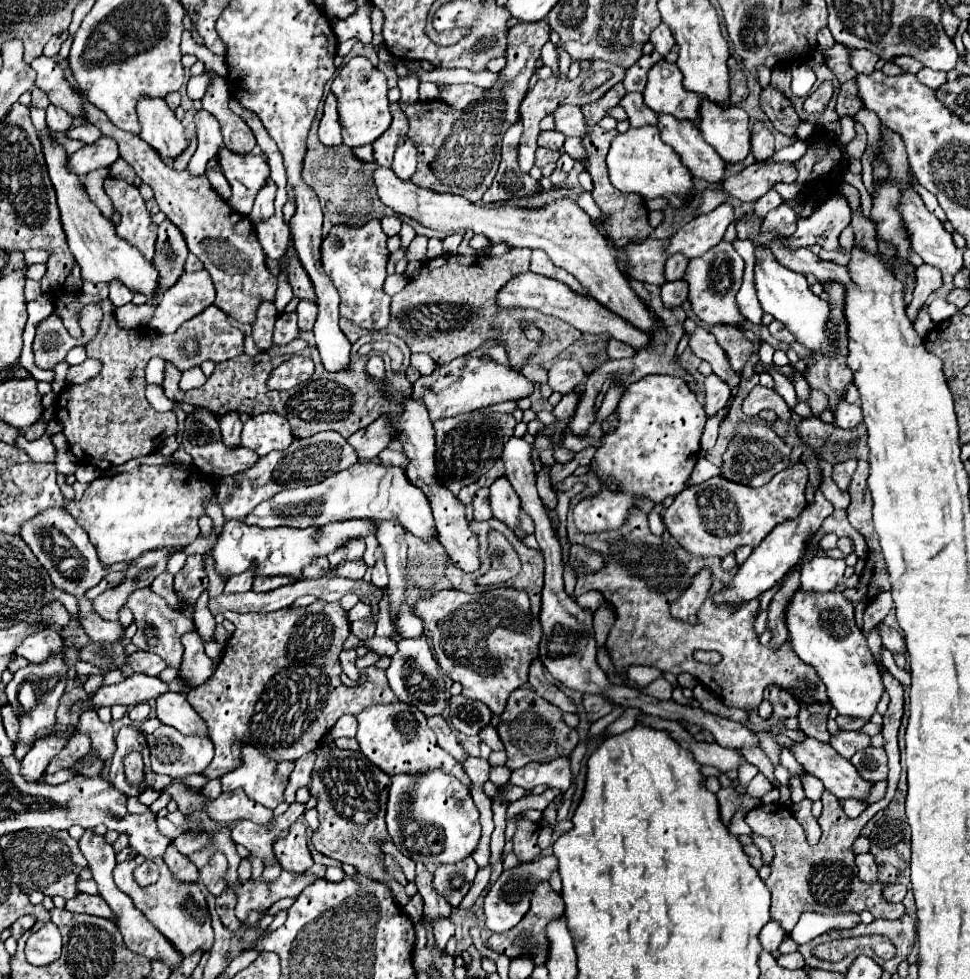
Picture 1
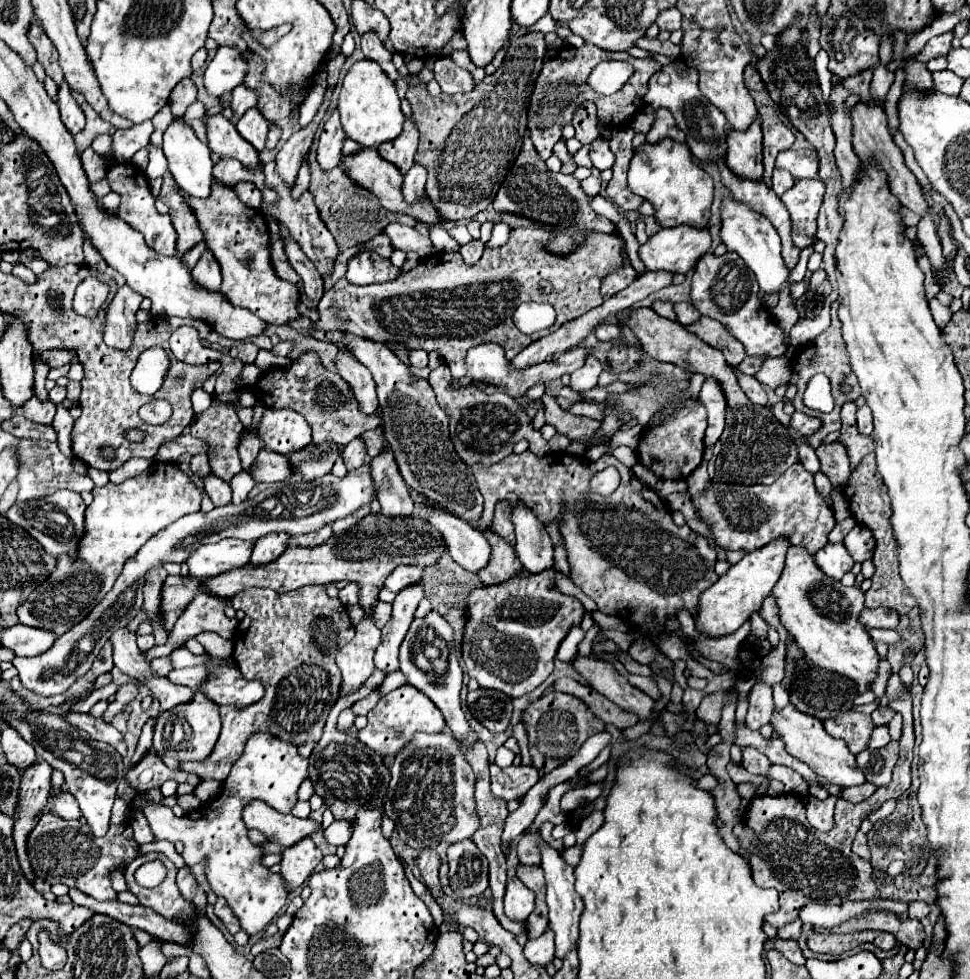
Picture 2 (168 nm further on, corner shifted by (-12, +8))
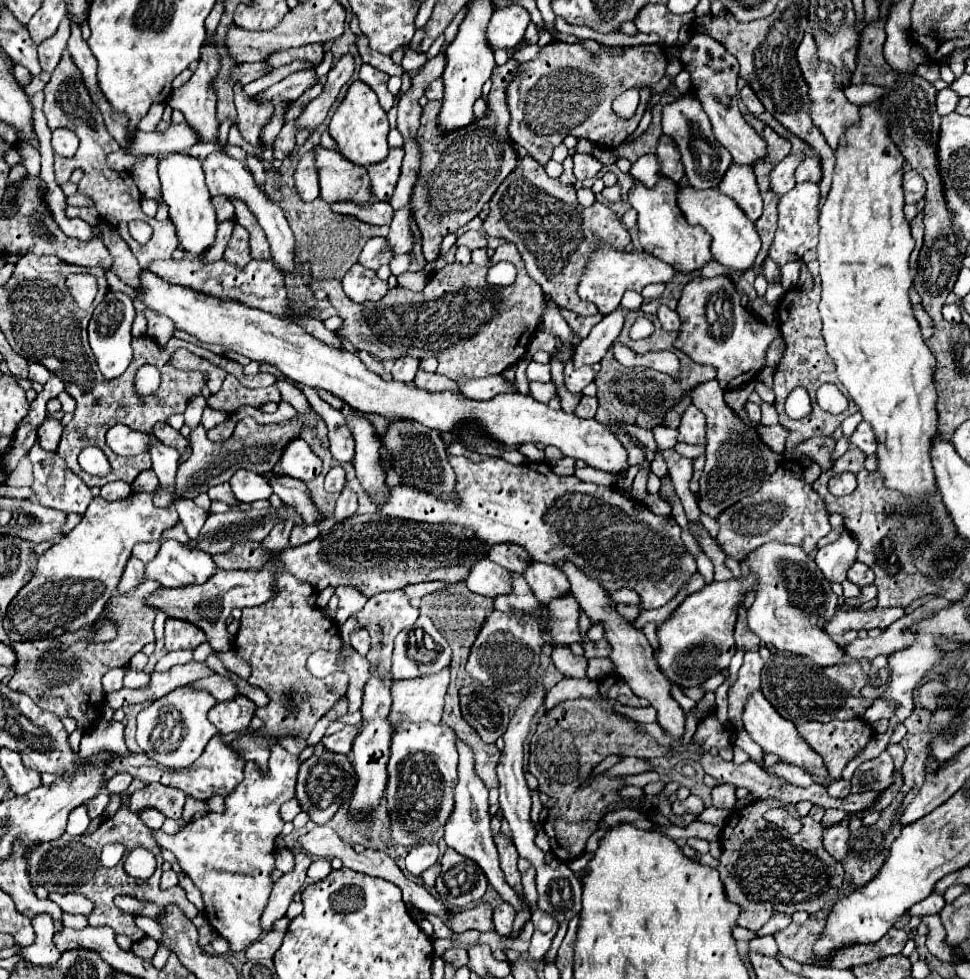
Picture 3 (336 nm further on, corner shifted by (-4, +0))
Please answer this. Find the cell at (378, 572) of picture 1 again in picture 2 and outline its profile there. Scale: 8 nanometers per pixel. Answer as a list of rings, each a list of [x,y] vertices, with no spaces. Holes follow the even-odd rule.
[[[399,567],[395,569],[389,577],[387,577],[387,583],[385,587],[393,593],[399,593],[403,591],[407,585],[415,585],[419,583],[423,577],[423,569],[421,567]]]

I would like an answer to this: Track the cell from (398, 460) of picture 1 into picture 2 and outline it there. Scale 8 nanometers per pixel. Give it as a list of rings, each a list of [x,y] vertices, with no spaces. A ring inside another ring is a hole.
[[[377,427],[377,429],[371,429],[371,431],[365,431],[361,435],[363,443],[365,443],[365,451],[369,457],[375,457],[383,447],[385,447],[385,437],[383,437],[383,429]]]

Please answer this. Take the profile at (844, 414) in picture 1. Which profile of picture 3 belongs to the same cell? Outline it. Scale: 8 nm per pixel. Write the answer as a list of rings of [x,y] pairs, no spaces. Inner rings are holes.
[[[861,421],[857,425],[857,429],[855,429],[855,433],[851,435],[851,443],[857,449],[861,449],[865,455],[873,455],[875,449],[877,449],[877,445],[875,445],[875,433],[871,431],[871,425],[865,423],[865,421]]]

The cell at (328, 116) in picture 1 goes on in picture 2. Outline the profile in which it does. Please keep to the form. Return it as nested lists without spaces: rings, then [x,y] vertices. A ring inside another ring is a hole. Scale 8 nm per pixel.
[[[335,111],[329,121],[323,125],[323,133],[317,147],[317,163],[323,171],[331,171],[341,161],[341,147],[343,147],[343,127],[339,123],[339,113]]]

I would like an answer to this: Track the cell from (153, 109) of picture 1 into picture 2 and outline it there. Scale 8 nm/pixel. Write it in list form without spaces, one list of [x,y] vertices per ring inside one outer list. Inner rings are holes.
[[[177,119],[169,125],[169,129],[165,131],[163,135],[163,153],[165,153],[165,159],[167,159],[167,167],[169,167],[169,173],[173,175],[175,183],[179,185],[179,189],[185,193],[185,195],[191,195],[191,197],[209,197],[211,195],[211,183],[213,183],[213,175],[211,175],[211,167],[213,167],[213,161],[211,161],[211,151],[205,143],[201,143],[195,133],[179,123]]]

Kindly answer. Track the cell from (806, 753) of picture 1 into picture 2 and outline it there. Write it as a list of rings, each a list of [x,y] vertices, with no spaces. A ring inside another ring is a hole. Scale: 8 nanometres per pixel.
[[[789,703],[781,711],[775,709],[769,723],[773,725],[773,731],[777,733],[777,737],[783,739],[785,751],[789,755],[793,755],[795,759],[807,763],[817,775],[827,777],[831,783],[835,783],[839,787],[853,787],[853,785],[865,783],[865,775],[855,765],[855,755],[851,755],[851,751],[847,751],[847,745],[843,743],[843,739],[835,739],[835,737],[827,735],[827,731],[823,731],[823,723],[819,719],[797,711]]]

